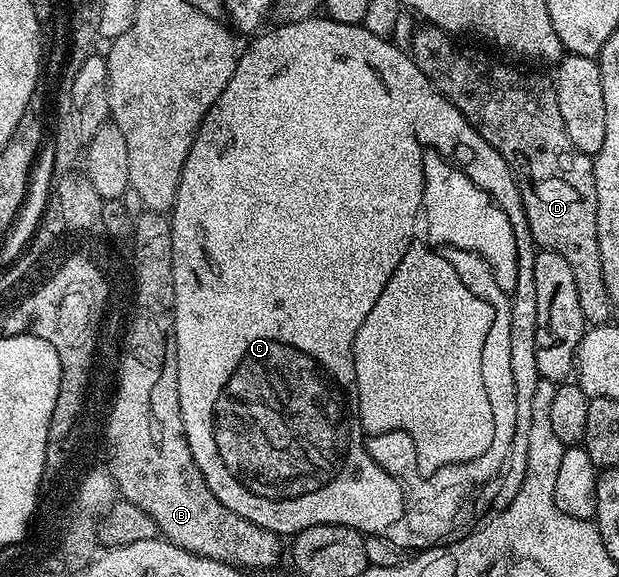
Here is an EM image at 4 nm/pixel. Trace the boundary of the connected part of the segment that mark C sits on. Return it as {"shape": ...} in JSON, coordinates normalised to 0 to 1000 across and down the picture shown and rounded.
{"shape":[[[502,28],[488,31],[481,38],[464,36],[460,42],[449,43],[456,45],[446,47],[444,52],[431,50],[428,54],[426,61],[430,66],[423,73],[410,66],[389,88],[396,94],[397,101],[386,92],[381,125],[375,132],[375,139],[368,139],[368,146],[362,153],[362,159],[355,159],[349,180],[342,180],[342,187],[336,187],[336,194],[317,229],[317,243],[310,243],[310,256],[304,263],[304,277],[297,277],[297,291],[291,298],[291,319],[281,341],[281,355],[271,371],[278,409],[278,480],[283,487],[281,608],[288,619],[291,721],[297,728],[297,749],[304,763],[304,776],[310,776],[310,797],[317,797],[317,811],[323,811],[323,818],[330,825],[336,846],[342,849],[342,860],[349,860],[349,867],[355,867],[355,873],[362,873],[362,880],[372,880],[375,887],[381,887],[381,894],[394,894],[394,901],[407,901],[407,908],[414,908],[428,919],[436,919],[441,925],[451,929],[460,929],[460,925],[464,929],[473,929],[486,922],[491,915],[504,915],[517,908],[549,908],[551,912],[561,912],[570,919],[582,920],[586,929],[617,929],[635,915],[649,899],[649,893],[656,889],[659,856],[653,847],[651,837],[648,842],[641,835],[645,830],[632,821],[630,816],[620,813],[591,782],[591,759],[588,757],[585,730],[578,726],[578,674],[575,672],[575,638],[572,636],[572,591],[575,589],[575,575],[582,568],[582,562],[588,562],[588,553],[593,551],[595,541],[601,541],[601,532],[607,529],[607,520],[614,520],[614,506],[620,506],[620,492],[627,492],[627,485],[633,485],[633,471],[640,471],[640,458],[646,458],[653,437],[664,426],[666,414],[670,411],[670,407],[667,409],[669,390],[674,385],[677,390],[679,366],[682,364],[682,269],[690,260],[706,260],[721,279],[735,282],[740,293],[750,296],[758,305],[763,319],[769,319],[782,333],[788,333],[788,340],[814,367],[814,374],[821,374],[821,388],[827,388],[827,402],[834,409],[834,464],[837,470],[834,471],[834,499],[830,501],[830,508],[822,511],[827,645],[821,659],[830,669],[830,688],[834,690],[834,742],[830,744],[830,756],[843,769],[850,768],[853,756],[859,749],[859,686],[866,686],[869,664],[877,660],[872,652],[872,638],[866,638],[866,485],[863,484],[863,442],[866,438],[866,428],[863,425],[863,411],[853,395],[853,374],[847,367],[843,334],[837,324],[834,296],[814,279],[808,270],[808,263],[801,263],[801,256],[795,256],[795,250],[788,250],[788,243],[782,243],[782,236],[775,236],[775,229],[769,229],[769,222],[763,222],[763,215],[740,192],[733,179],[727,172],[719,170],[690,139],[685,125],[679,125],[679,118],[669,107],[667,99],[654,85],[637,78],[628,64],[616,66],[611,61],[604,61],[601,55],[591,52],[586,43],[570,45],[569,42],[549,42],[543,35],[525,28]]]}

